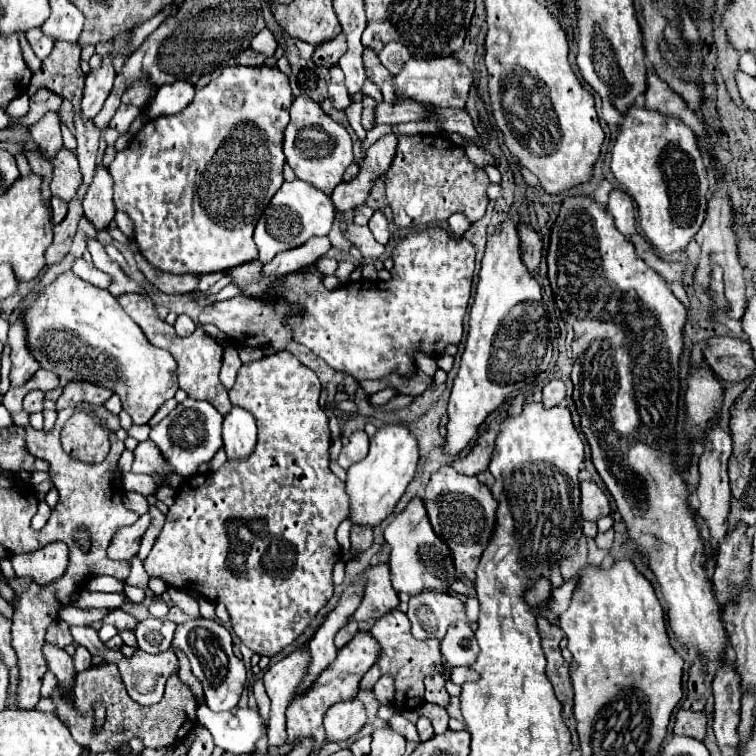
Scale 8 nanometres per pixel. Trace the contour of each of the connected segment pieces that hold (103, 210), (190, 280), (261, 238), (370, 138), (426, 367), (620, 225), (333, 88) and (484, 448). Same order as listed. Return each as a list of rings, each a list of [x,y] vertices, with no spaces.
[[[98,166],[90,184],[90,190],[82,202],[84,216],[94,224],[96,230],[108,228],[114,218],[114,204],[112,204],[112,178],[104,166]]]
[[[146,266],[146,268],[140,268],[146,276],[148,282],[152,282],[156,288],[160,288],[162,292],[166,294],[190,294],[198,288],[198,276],[192,276],[192,274],[166,274],[166,272],[158,272],[154,266]]]
[[[298,178],[292,182],[284,182],[280,186],[280,190],[274,194],[272,202],[264,210],[260,222],[254,230],[254,242],[260,250],[258,260],[266,264],[278,252],[302,246],[312,236],[328,236],[328,232],[334,224],[334,216],[336,216],[336,210],[330,204],[330,198],[326,194],[322,194],[318,188],[306,184]]]
[[[376,124],[370,132],[368,132],[368,136],[366,136],[366,140],[364,140],[364,146],[362,146],[362,153],[365,155],[366,150],[368,150],[368,146],[372,146],[372,142],[376,142],[378,138],[382,138],[382,136],[386,136],[390,132],[390,126],[388,124]]]
[[[426,354],[416,355],[416,366],[429,376],[434,376],[438,368],[436,359]]]
[[[610,190],[608,212],[614,216],[616,228],[626,238],[636,234],[636,210],[634,210],[634,202],[632,202],[632,198],[624,190]]]
[[[328,84],[328,98],[336,110],[346,110],[350,106],[348,90],[344,84]]]
[[[482,434],[478,438],[478,444],[472,448],[472,452],[466,458],[454,462],[454,470],[464,476],[478,476],[486,472],[494,452],[494,438],[496,434]]]

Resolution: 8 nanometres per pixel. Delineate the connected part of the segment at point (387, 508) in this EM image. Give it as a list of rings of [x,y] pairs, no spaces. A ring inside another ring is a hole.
[[[386,424],[370,440],[368,456],[348,468],[346,494],[350,496],[350,522],[356,526],[380,526],[396,508],[398,500],[412,482],[418,466],[418,444],[410,428],[402,424]]]

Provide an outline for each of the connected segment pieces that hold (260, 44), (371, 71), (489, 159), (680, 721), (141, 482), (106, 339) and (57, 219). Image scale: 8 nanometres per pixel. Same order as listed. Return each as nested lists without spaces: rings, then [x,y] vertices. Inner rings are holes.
[[[264,28],[262,32],[258,32],[254,38],[252,38],[252,50],[256,50],[256,52],[262,52],[262,54],[266,54],[266,56],[272,56],[274,52],[276,52],[276,38],[274,38],[274,34],[268,30],[268,28]]]
[[[364,48],[364,68],[366,68],[368,78],[374,84],[380,84],[382,80],[390,80],[392,78],[390,72],[382,66],[382,62],[378,60],[378,54],[372,48]]]
[[[468,145],[464,147],[464,151],[468,158],[476,164],[476,166],[495,165],[494,157],[485,151],[482,147]]]
[[[680,710],[676,714],[674,734],[704,740],[704,736],[706,736],[706,714],[704,712],[692,712],[692,710]]]
[[[127,472],[122,474],[122,485],[126,491],[134,491],[147,497],[157,490],[151,476]]]
[[[72,270],[44,286],[20,308],[20,316],[26,326],[30,354],[42,368],[58,374],[62,388],[72,380],[110,388],[120,396],[134,424],[148,424],[156,410],[174,398],[178,390],[176,360],[144,338],[138,324],[118,306],[118,300],[108,290],[96,288]],[[112,362],[118,370],[116,378],[112,378]]]
[[[54,196],[52,198],[52,222],[60,224],[64,220],[64,216],[66,216],[66,202],[62,198]]]

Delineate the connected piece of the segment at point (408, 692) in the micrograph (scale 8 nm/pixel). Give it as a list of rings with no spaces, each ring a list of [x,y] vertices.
[[[392,610],[386,616],[382,616],[374,626],[372,626],[372,636],[380,642],[382,652],[380,660],[376,666],[362,678],[360,690],[370,690],[378,678],[384,674],[390,674],[394,680],[402,682],[402,700],[394,700],[392,706],[396,710],[416,710],[418,706],[424,704],[424,678],[426,674],[442,674],[446,680],[450,680],[450,672],[444,668],[442,652],[440,652],[440,642],[436,638],[432,640],[416,640],[410,634],[410,620],[404,612]]]

